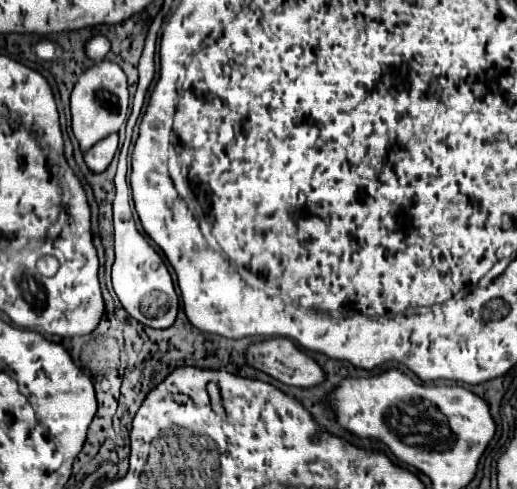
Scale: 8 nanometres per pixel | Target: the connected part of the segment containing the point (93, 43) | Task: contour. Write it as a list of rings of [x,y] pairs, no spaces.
[[[97,34],[97,36],[93,36],[91,40],[87,40],[87,44],[85,44],[85,54],[87,54],[89,60],[99,62],[99,60],[103,60],[103,58],[107,56],[109,48],[111,48],[109,40],[107,40],[103,34]]]

